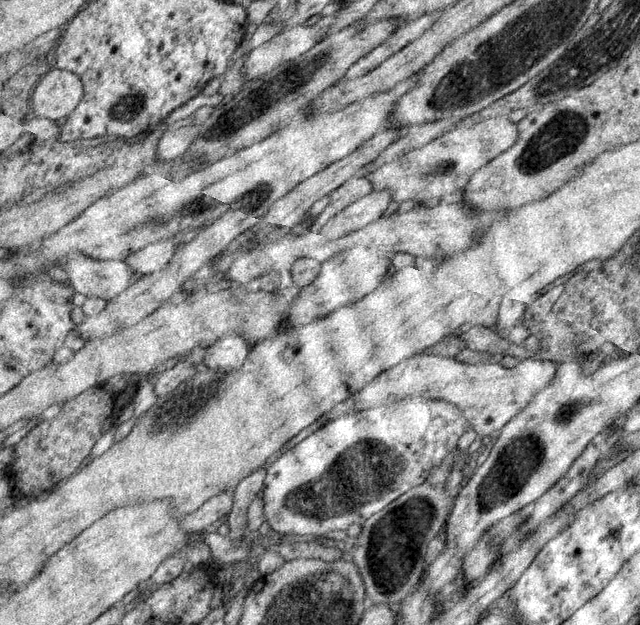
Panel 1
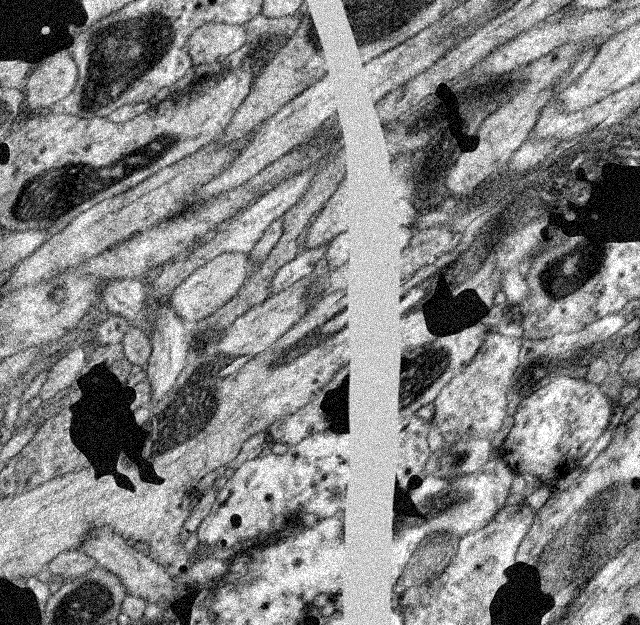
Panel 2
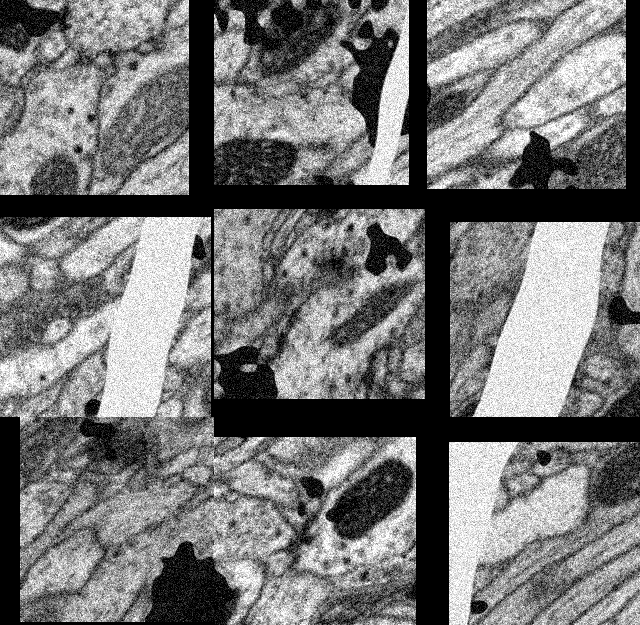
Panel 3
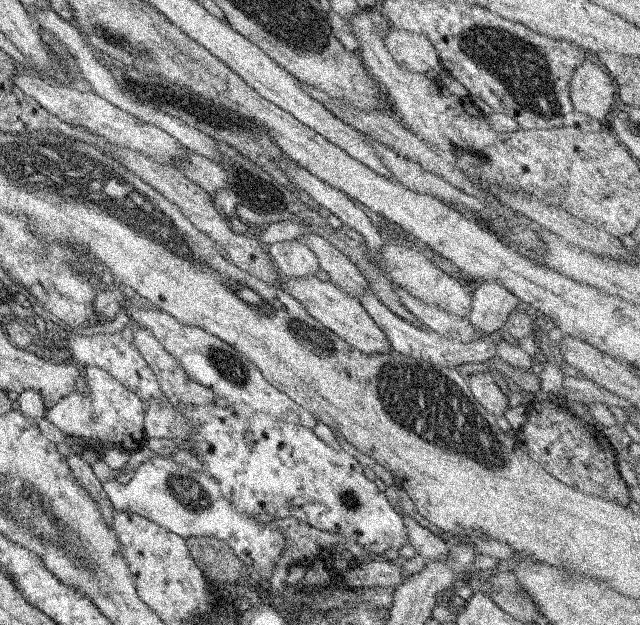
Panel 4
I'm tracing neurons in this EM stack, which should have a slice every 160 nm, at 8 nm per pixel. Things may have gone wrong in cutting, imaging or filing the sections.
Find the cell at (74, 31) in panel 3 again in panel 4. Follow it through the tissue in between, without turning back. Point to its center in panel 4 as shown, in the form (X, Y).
(112, 412)

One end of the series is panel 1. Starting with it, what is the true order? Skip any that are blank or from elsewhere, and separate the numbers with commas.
1, 4, 2, 3

